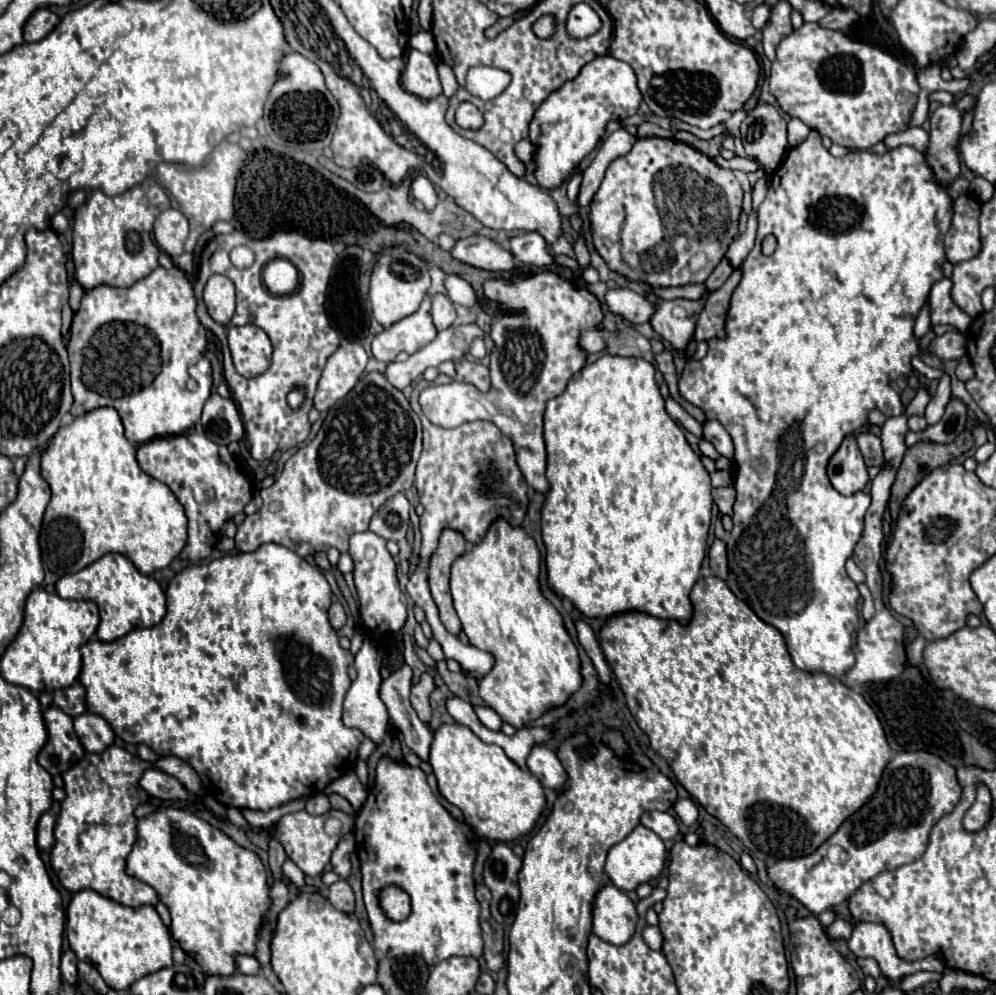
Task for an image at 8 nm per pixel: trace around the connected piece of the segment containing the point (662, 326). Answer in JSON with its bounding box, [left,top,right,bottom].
[647,293,707,357]

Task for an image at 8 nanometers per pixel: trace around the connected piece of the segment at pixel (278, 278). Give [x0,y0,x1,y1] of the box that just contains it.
[263,259,299,295]

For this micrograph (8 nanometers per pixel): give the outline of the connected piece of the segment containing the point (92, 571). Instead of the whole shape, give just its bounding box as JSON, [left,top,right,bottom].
[57,555,165,641]

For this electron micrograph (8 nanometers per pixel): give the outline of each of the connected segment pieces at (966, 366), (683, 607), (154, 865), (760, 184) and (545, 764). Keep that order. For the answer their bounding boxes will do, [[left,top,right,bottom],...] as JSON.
[[957,357,973,381],[543,355,711,625],[127,807,271,975],[753,177,769,211],[527,745,567,791]]

